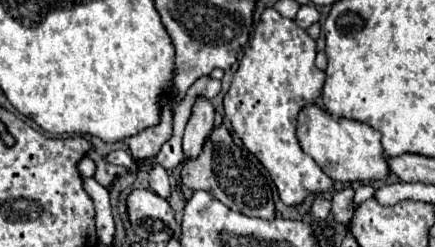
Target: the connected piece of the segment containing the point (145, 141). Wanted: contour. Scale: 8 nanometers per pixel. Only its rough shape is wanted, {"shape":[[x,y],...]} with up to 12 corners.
{"shape":[[164,101],[160,125],[128,139],[134,159],[158,155],[172,137],[172,109]]}

